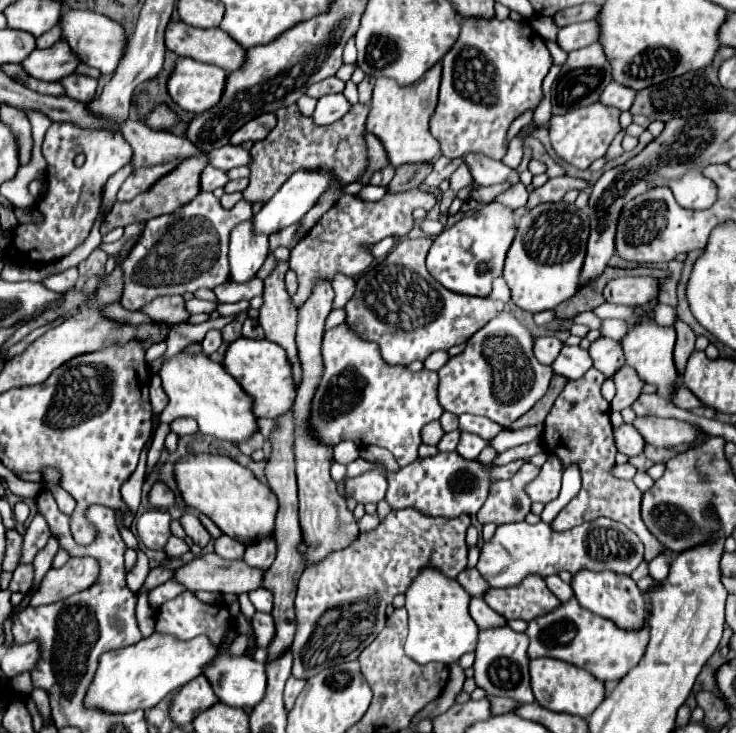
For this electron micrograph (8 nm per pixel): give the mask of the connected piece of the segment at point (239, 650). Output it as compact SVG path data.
M239 634L229 647L229 652L234 656L241 656L245 653L248 645L248 634Z

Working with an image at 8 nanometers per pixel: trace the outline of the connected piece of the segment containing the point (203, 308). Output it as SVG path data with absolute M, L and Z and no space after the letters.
M197 298L186 301L185 307L190 314L210 313L216 310L215 303Z

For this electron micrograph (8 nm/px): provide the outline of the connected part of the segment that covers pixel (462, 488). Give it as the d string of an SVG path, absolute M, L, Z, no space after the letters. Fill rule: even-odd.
M450 451L450 453L438 453L434 457L426 457L426 459L416 459L416 463L410 463L408 467L402 467L398 471L388 471L382 463L366 461L366 459L358 457L356 461L348 463L346 477L356 477L356 475L362 475L366 471L380 469L388 475L386 477L388 479L386 501L394 511L412 507L412 509L416 509L428 517L440 515L440 517L452 519L452 517L462 515L462 513L476 515L488 497L488 487L494 481L510 479L524 463L528 463L528 461L516 459L516 461L510 461L506 465L494 465L494 463L486 465L486 463L476 461L476 459L464 459L464 457L460 457L458 451Z

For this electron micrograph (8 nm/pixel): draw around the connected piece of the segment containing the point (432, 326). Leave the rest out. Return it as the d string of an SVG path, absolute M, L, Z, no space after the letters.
M430 237L400 239L384 261L372 265L358 279L356 295L344 307L346 323L362 339L376 341L388 363L408 365L412 361L424 361L438 349L446 351L452 345L468 341L504 309L502 301L454 293L432 279L424 265L430 247Z

